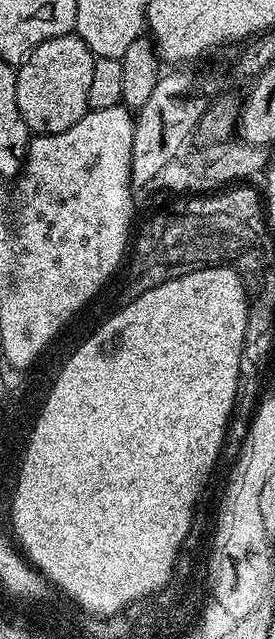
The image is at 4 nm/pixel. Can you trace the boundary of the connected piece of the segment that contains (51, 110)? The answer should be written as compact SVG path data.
M68 34L41 42L16 71L17 105L22 118L35 134L48 136L69 130L89 111L89 86L97 57L81 37Z

